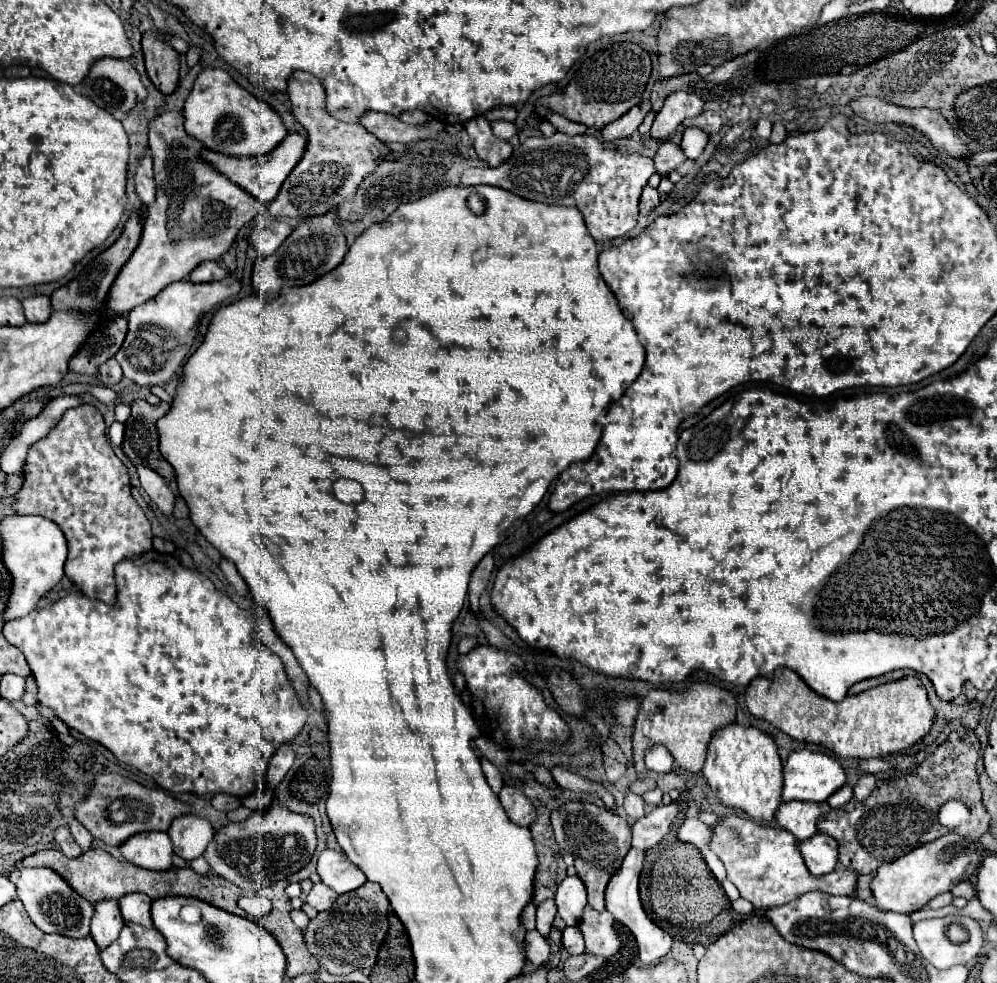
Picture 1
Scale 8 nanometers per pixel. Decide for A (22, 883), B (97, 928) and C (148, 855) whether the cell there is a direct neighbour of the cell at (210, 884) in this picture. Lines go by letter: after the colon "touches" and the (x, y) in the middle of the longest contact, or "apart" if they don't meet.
A: touches (62, 877)
B: touches (106, 899)
C: touches (145, 867)

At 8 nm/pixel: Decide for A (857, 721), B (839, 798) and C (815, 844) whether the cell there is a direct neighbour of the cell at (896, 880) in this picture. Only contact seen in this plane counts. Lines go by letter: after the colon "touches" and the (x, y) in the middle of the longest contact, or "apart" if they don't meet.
A: apart
B: apart
C: apart

